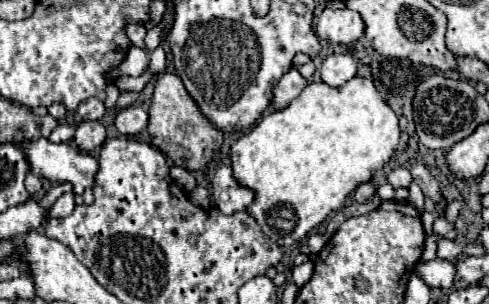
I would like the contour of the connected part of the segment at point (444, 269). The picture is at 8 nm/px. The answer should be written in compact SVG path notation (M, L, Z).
M436 258L432 262L426 262L424 266L416 266L416 270L420 270L420 274L424 274L424 282L428 282L428 286L436 286L436 288L452 288L454 284L454 276L456 276L456 264Z

